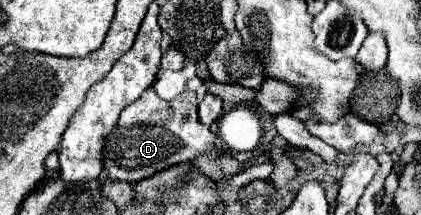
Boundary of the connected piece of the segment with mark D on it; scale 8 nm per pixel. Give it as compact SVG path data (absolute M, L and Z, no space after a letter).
M150 88L132 102L132 106L126 106L120 112L120 120L104 144L102 164L108 170L108 180L136 184L212 150L214 140L216 134L212 134L198 118L196 92L184 90L178 98L166 102Z

